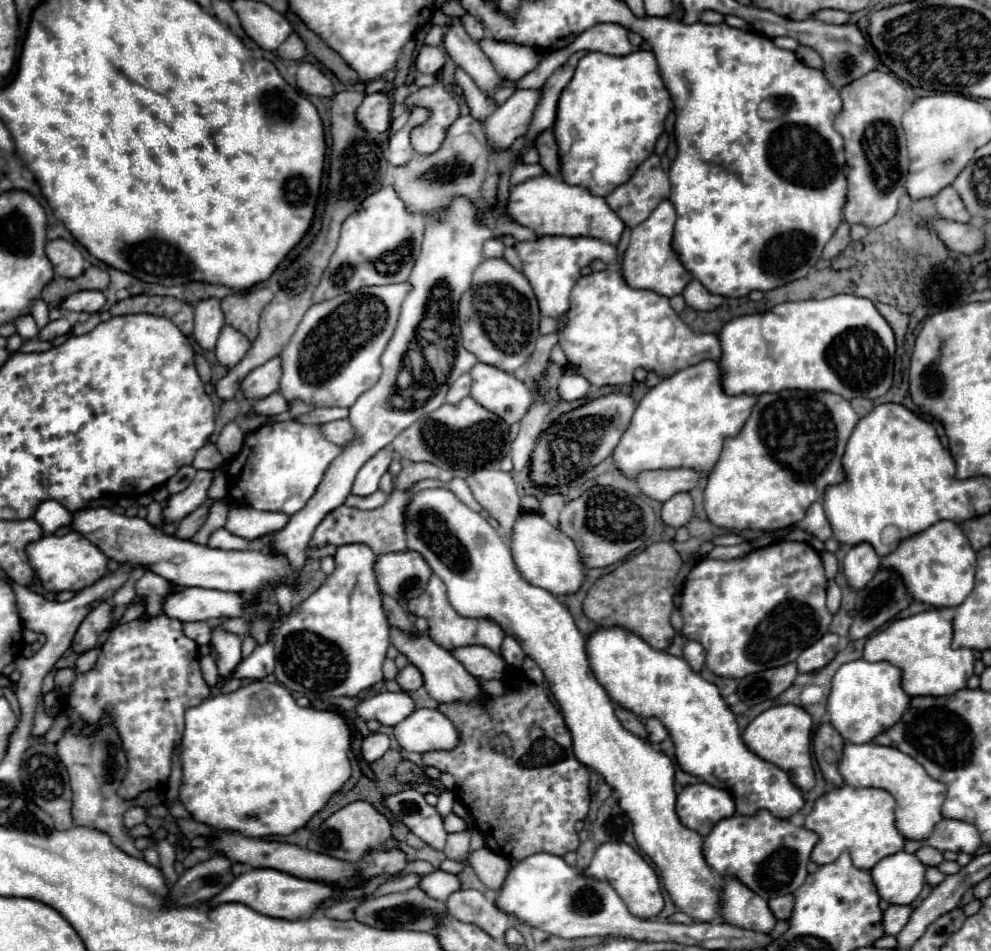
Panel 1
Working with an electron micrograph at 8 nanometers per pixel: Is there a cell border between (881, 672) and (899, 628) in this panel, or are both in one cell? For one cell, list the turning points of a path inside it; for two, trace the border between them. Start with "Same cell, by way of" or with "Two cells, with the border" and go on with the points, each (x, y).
Two cells, with the border (864, 657), (871, 662), (888, 662), (902, 669), (902, 685), (905, 687), (906, 693), (908, 693), (908, 695), (911, 695), (913, 698)

